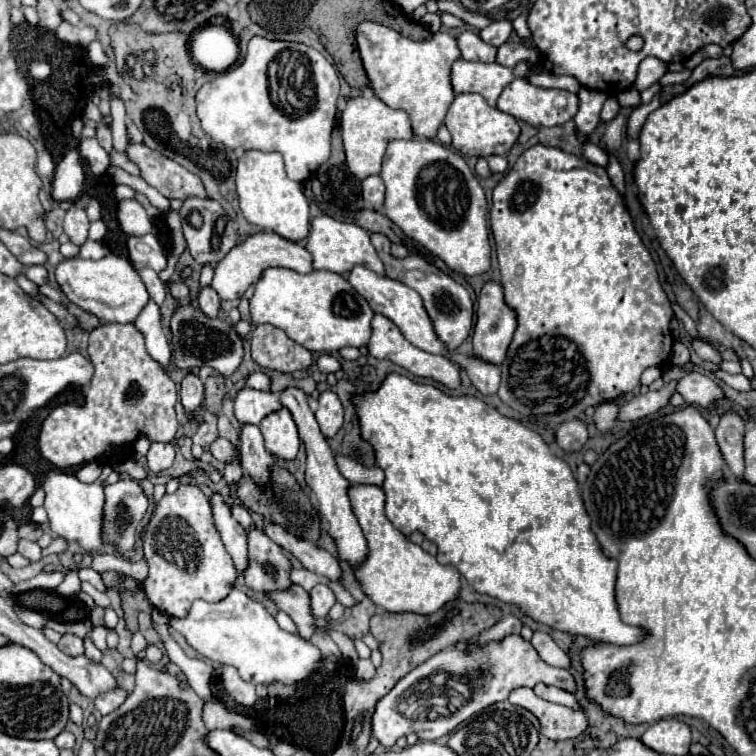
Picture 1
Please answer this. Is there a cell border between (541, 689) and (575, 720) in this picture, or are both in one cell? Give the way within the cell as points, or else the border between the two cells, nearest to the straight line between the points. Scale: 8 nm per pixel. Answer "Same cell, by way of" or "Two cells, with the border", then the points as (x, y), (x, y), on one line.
Two cells, with the border (533, 688), (535, 695), (545, 699), (545, 701), (558, 703), (559, 705), (569, 707), (569, 709), (584, 712)

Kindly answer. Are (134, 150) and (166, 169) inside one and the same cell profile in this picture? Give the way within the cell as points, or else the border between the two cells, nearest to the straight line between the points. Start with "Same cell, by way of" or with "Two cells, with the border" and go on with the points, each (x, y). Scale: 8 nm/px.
Same cell, by way of (150, 171)

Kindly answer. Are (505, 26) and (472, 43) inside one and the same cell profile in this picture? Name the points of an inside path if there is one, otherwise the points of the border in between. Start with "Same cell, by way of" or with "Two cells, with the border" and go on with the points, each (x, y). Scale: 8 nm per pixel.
Two cells, with the border (478, 31), (479, 37), (481, 37), (481, 39), (483, 39), (485, 43), (489, 43), (489, 45), (494, 45), (498, 48)

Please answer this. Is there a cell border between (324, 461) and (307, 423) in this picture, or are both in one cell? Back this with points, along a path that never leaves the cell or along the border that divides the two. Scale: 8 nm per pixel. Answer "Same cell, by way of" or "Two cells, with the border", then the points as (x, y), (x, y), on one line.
Same cell, by way of (315, 442)

